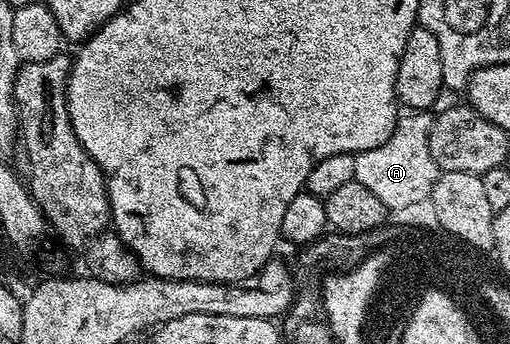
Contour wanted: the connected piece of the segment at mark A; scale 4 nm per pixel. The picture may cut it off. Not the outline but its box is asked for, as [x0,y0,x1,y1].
[355,111,439,211]

